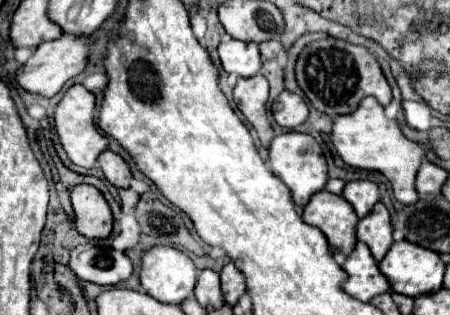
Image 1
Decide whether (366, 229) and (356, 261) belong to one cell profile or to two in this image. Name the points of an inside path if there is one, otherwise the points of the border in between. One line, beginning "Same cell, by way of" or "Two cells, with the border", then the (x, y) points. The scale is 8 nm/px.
Two cells, with the border (358, 241), (367, 244), (369, 250), (371, 251), (371, 254), (373, 255), (373, 258), (378, 263)

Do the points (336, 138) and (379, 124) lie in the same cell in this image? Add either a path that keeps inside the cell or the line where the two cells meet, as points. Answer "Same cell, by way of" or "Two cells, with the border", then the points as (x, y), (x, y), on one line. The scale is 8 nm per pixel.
Same cell, by way of (370, 121)

